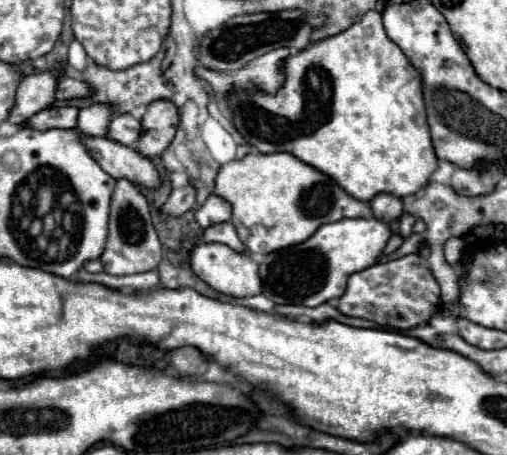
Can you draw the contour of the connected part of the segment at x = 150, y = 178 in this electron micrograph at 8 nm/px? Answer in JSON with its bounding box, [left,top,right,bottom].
[81,134,161,188]

